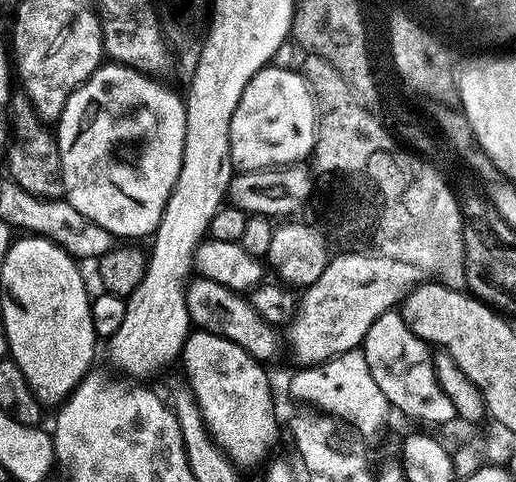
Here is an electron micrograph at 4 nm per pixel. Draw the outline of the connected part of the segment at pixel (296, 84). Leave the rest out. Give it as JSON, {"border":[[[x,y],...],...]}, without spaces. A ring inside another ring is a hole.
{"border":[[[272,63],[267,68],[257,71],[253,79],[241,91],[241,99],[237,102],[237,111],[229,123],[229,155],[231,164],[236,170],[273,169],[284,165],[303,163],[310,158],[311,148],[315,145],[315,123],[317,110],[312,86],[299,73],[291,69],[278,69]]]}

